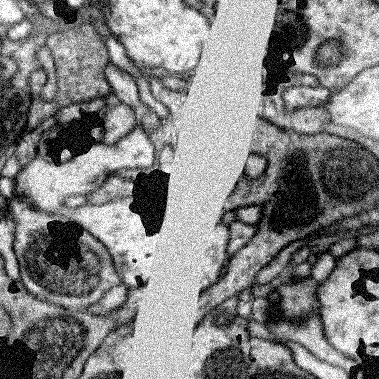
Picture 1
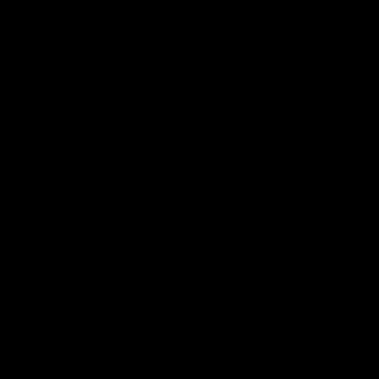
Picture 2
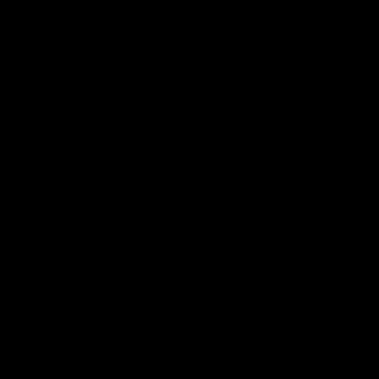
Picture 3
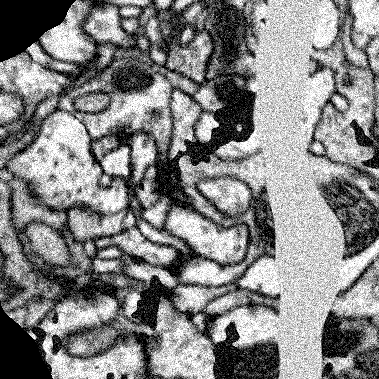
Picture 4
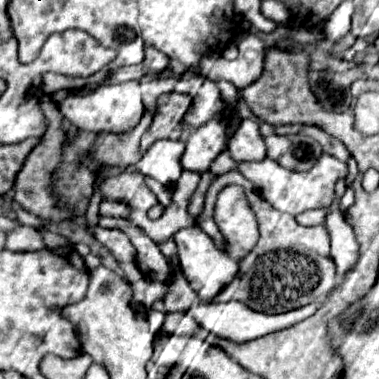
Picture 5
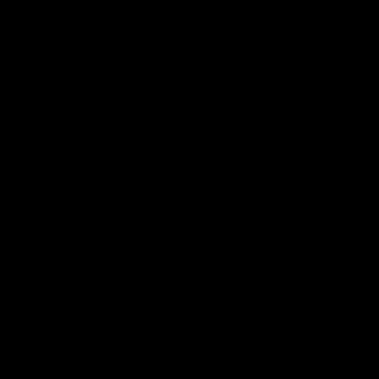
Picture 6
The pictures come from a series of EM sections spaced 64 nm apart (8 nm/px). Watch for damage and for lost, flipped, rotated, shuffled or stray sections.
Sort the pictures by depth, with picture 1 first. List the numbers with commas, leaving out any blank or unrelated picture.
1, 5, 4

